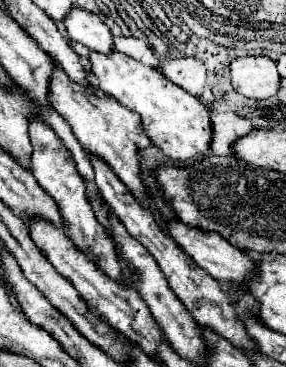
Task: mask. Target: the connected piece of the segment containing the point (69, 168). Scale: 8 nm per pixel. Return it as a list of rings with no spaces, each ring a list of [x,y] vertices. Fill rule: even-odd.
[[[38,118],[30,122],[30,140],[34,144],[32,174],[34,174],[36,182],[40,184],[40,188],[46,194],[50,194],[52,200],[56,202],[68,238],[76,244],[76,248],[80,252],[88,254],[88,260],[94,262],[98,270],[102,270],[108,278],[112,278],[114,282],[118,282],[118,284],[124,286],[124,280],[118,280],[118,274],[122,274],[122,268],[120,268],[118,256],[114,252],[114,244],[112,244],[110,236],[106,234],[106,230],[102,228],[102,224],[98,224],[98,220],[94,220],[94,212],[90,212],[90,202],[86,200],[84,178],[78,174],[76,164],[70,158],[68,150],[58,140],[58,136],[42,120],[38,120]]]

